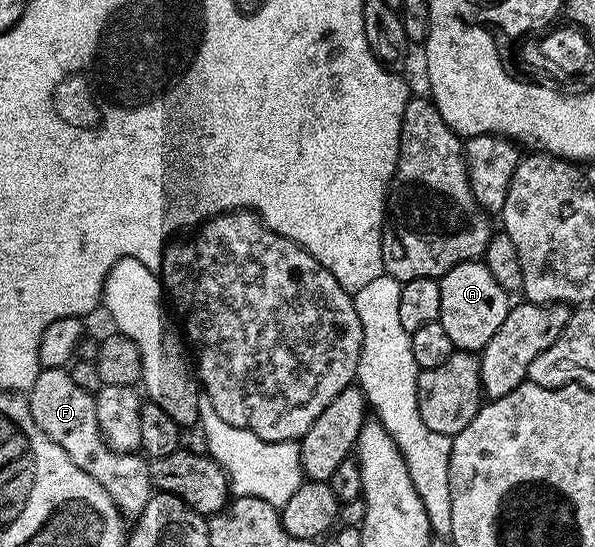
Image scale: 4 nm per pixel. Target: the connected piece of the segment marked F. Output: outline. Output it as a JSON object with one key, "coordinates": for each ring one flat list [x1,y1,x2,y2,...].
{"coordinates":[[60,367,47,368,40,371,35,377,35,385,27,392,31,417,67,457,83,473,95,477,103,489,107,489,107,497,121,511,121,518,126,521,136,521,143,513,150,495,155,488,149,476,149,463,140,454,112,451,99,429,95,417,95,401,93,395,85,392,79,385,71,381,67,370]]}

